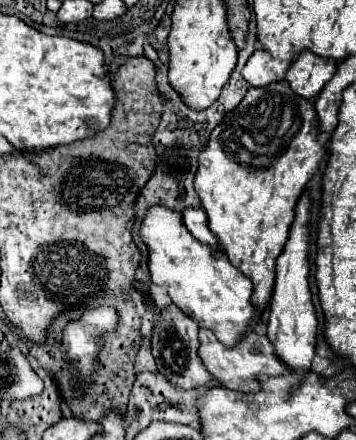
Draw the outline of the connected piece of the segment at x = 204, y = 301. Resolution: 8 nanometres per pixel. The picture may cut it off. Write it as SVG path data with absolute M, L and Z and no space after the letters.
M155 204L145 212L139 234L149 250L147 266L151 282L165 286L173 304L201 328L209 328L221 344L237 344L249 330L251 320L261 322L259 312L255 312L251 304L251 280L241 274L221 250L217 250L219 246L207 226L207 214L203 208L183 208L181 216L175 210Z

